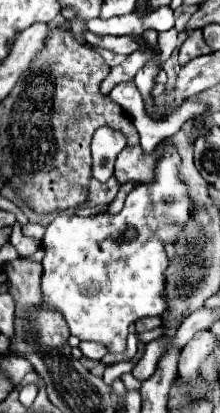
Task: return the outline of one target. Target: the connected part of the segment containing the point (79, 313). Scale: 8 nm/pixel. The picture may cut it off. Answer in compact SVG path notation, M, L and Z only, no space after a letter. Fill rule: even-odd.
M172 145L164 147L164 157L156 167L156 179L150 185L134 187L126 201L124 209L118 215L94 215L94 217L76 217L60 215L56 217L42 237L42 249L46 253L42 265L42 295L44 305L58 309L70 327L70 333L80 341L100 341L110 347L110 353L122 353L126 349L126 337L130 323L136 323L144 317L162 315L166 309L164 299L164 269L168 267L168 257L164 243L174 243L180 231L184 229L190 213L192 201L188 197L186 185L178 181L178 153ZM126 229L136 229L134 241L120 241Z

